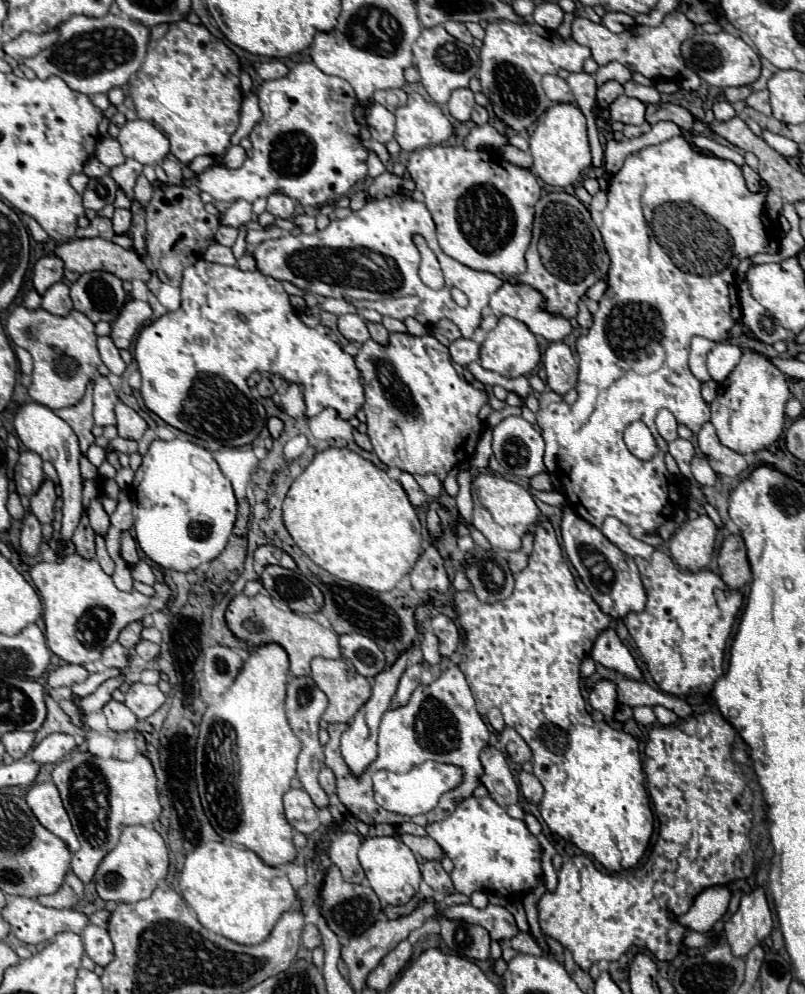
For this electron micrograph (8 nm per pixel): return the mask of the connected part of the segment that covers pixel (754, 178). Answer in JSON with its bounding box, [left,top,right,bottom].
[742,165,760,193]

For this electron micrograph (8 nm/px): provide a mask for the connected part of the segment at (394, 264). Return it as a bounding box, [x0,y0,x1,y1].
[252,195,502,339]

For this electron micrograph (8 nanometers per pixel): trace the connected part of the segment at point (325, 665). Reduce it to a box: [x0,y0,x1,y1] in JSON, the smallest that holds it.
[312,657,372,723]

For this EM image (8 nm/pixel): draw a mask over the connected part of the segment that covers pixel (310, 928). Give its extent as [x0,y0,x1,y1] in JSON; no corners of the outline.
[302,925,322,949]

